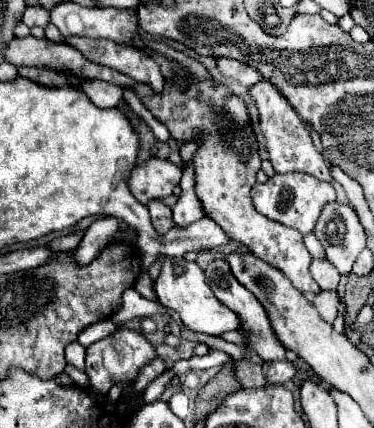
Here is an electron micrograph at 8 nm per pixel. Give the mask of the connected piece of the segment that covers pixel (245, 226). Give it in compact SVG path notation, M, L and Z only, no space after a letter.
M121 73L121 85L133 89L143 105L157 117L177 141L199 139L193 165L195 165L195 193L203 205L207 217L223 227L235 241L243 243L255 257L283 271L291 283L303 293L319 293L315 279L309 273L311 255L303 245L303 235L297 229L269 221L255 207L251 207L251 187L255 185L257 171L261 169L259 145L251 129L251 119L245 101L227 91L215 79L195 79L185 87L171 81L165 83L161 93L155 93L149 85L133 81Z

